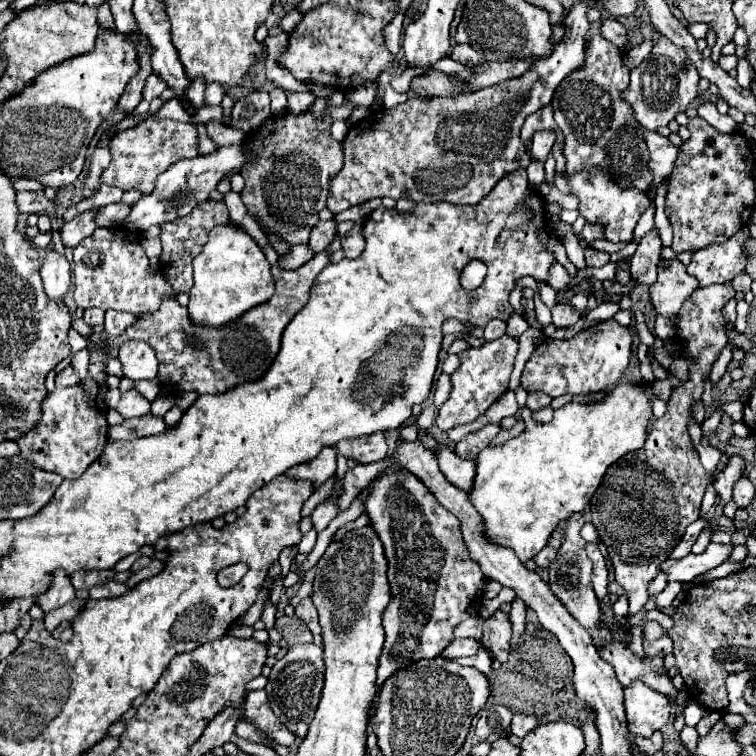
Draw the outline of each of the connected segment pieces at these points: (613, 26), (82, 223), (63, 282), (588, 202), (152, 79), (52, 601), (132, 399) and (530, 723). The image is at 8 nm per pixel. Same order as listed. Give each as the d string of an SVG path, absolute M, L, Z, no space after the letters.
M614 18L604 20L602 26L600 26L600 32L602 32L602 36L608 42L612 42L614 46L618 46L620 52L628 52L630 50L630 42L626 38L626 28L618 20L614 20Z
M94 208L94 210L86 210L86 212L78 214L76 218L64 222L64 228L62 228L62 242L64 242L64 246L76 248L84 238L92 236L94 230L98 228L96 214L98 214L98 210Z
M48 250L40 268L44 290L50 298L62 298L70 286L70 264L64 254Z
M590 168L590 170L578 170L570 176L562 172L566 178L570 192L578 198L578 214L586 218L588 224L600 224L604 228L604 236L608 242L632 242L634 240L634 228L640 218L640 214L650 206L650 198L640 192L638 188L620 188L616 182L610 180L610 174L602 168Z
M150 74L148 76L148 82L146 82L146 88L144 88L144 100L154 100L160 96L160 92L166 90L166 82L162 78L158 78L156 74Z
M54 570L48 590L38 596L38 604L42 606L44 612L48 612L58 606L64 606L66 602L70 602L74 598L76 598L76 590L70 582L70 576L64 570Z
M128 390L122 394L116 410L124 416L124 418L138 418L144 416L146 412L150 412L150 402L138 392L138 390Z
M516 714L514 718L512 718L512 724L510 724L510 732L514 734L514 736L520 736L520 738L524 738L526 734L530 734L536 726L538 726L540 722L534 718L534 716L526 716L526 714Z

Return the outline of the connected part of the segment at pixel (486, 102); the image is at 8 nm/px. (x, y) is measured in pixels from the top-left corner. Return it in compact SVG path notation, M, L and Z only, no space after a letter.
M576 4L566 16L564 40L556 46L554 54L546 60L536 60L532 66L518 78L500 82L496 86L466 92L454 98L408 98L404 104L394 108L380 108L354 124L344 138L344 168L330 180L328 210L338 214L350 206L362 204L370 198L390 196L394 200L408 198L412 202L450 202L450 204L478 204L496 182L518 168L528 168L530 158L520 140L520 128L526 116L550 104L558 84L574 70L584 66L584 40L590 28L586 20L588 4Z

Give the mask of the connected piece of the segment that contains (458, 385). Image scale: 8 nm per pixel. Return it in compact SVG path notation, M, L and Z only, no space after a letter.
M504 334L492 342L486 342L480 348L468 348L460 354L462 366L452 374L452 392L450 398L440 406L436 416L436 426L440 430L450 430L458 424L468 424L476 420L480 414L484 414L506 390L508 390L508 378L514 366L514 358L518 352L518 342Z

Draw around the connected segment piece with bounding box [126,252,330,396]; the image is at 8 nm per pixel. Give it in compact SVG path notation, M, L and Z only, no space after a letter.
M318 252L314 260L306 262L302 268L284 270L278 264L272 266L272 276L276 282L276 292L266 304L258 304L258 308L250 308L238 320L218 326L218 328L196 328L190 322L188 308L180 306L174 296L162 300L160 308L150 314L136 316L136 322L126 328L128 338L144 340L156 350L158 358L158 380L166 388L166 384L178 386L184 392L196 394L224 394L238 384L260 380L270 364L274 362L280 350L280 336L286 324L296 316L296 312L308 302L310 288L314 278L328 264L328 252Z

